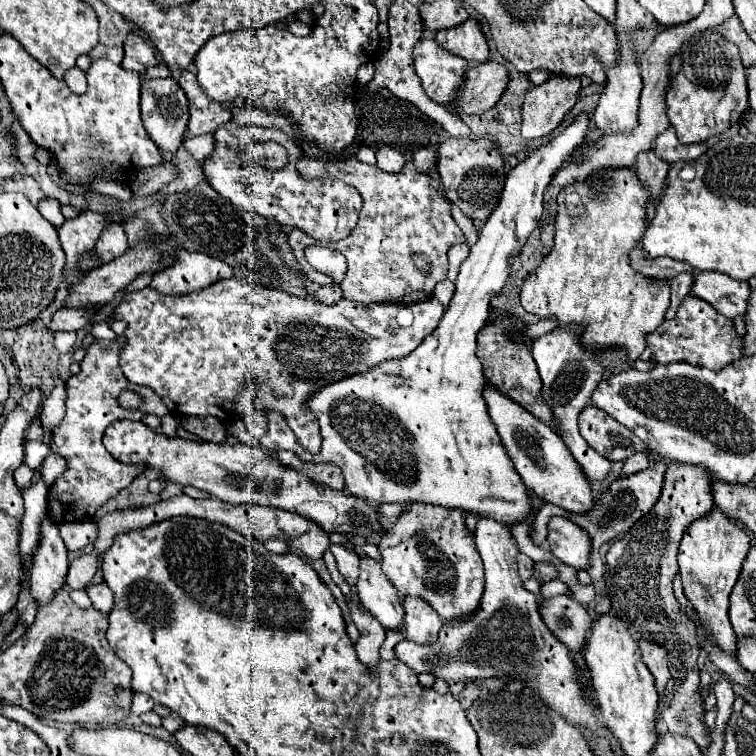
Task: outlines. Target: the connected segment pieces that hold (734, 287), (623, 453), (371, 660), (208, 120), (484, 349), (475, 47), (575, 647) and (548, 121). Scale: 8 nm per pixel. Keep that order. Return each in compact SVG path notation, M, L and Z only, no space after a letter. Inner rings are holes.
M698 273L690 293L710 303L724 317L734 319L738 315L744 315L750 287L746 281L732 281L722 273Z
M586 405L582 409L578 417L578 427L588 445L610 461L624 461L640 449L644 449L648 457L656 459L656 455L640 439L636 439L630 429L624 429L624 425L620 425L616 419L608 417L594 405Z
M352 595L350 599L346 599L348 607L350 607L350 617L352 621L356 623L358 631L360 631L360 639L356 643L356 651L358 651L358 659L368 665L368 667L374 667L378 661L380 661L380 655L378 655L378 649L380 645L384 643L386 639L386 631L384 627L372 617L368 615L366 611L360 609L360 599L358 595Z
M182 71L178 77L180 87L184 89L188 97L188 107L190 107L190 121L188 121L188 131L192 135L204 135L204 133L214 133L224 121L232 119L230 105L212 101L206 97L196 81L196 75L190 71Z
M496 321L496 323L488 323L478 333L476 357L484 365L484 375L488 379L488 385L498 389L506 397L510 397L520 407L528 409L534 417L538 417L544 425L548 425L550 429L554 429L558 433L560 427L556 425L552 409L542 399L542 379L538 375L538 369L536 369L536 363L530 355L530 349L524 345L512 345L512 341L508 341L508 333L504 333L504 329L508 329L508 321L504 325L500 325L500 321Z
M468 19L452 29L444 29L436 33L436 41L448 49L450 53L456 53L464 57L466 61L484 63L488 59L488 41L480 29L478 19Z
M568 595L552 597L542 601L540 613L544 617L544 623L548 629L572 651L580 651L584 645L584 639L588 637L592 629L594 617Z
M552 75L544 85L534 85L526 93L522 107L522 137L538 139L550 135L576 105L580 79Z

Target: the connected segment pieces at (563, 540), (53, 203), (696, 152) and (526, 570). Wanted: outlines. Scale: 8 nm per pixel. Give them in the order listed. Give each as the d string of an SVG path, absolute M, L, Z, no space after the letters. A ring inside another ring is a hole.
M552 517L548 523L548 549L562 563L574 569L590 569L590 535L566 517Z
M42 197L38 203L38 211L54 225L60 227L64 223L64 215L60 211L60 201L58 199L50 199L50 197Z
M668 127L664 133L660 133L660 137L656 137L654 141L654 151L660 159L668 161L668 163L676 163L676 161L694 161L696 157L700 157L706 151L706 143L696 143L696 145L682 145L676 139L676 133L672 127Z
M518 555L518 575L522 581L532 577L532 559L526 555Z

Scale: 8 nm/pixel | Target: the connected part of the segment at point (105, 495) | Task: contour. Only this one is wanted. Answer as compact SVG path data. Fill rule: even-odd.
M120 335L120 337L116 337L114 341L102 341L102 339L98 339L98 341L94 341L92 345L88 345L86 347L86 355L84 355L84 359L82 359L82 363L80 363L80 373L78 375L72 375L68 381L66 381L66 415L64 415L64 419L58 423L58 425L54 425L52 427L52 439L50 439L50 449L54 451L54 453L58 453L58 455L62 455L64 459L66 459L66 463L68 463L68 469L48 487L48 517L54 521L54 523L68 523L68 521L86 521L86 519L94 519L94 515L96 515L96 511L108 501L108 499L112 499L120 489L124 489L126 485L130 485L140 473L144 473L144 465L142 463L122 463L122 461L116 461L108 451L106 451L106 447L102 445L102 437L104 437L104 429L108 427L108 425L112 425L114 421L118 421L118 419L132 419L132 421L142 421L142 417L144 415L148 415L148 413L152 413L152 415L158 415L158 417L164 417L164 415L168 415L168 409L166 409L166 405L162 403L162 399L150 389L150 387L144 387L144 385L134 385L134 389L132 389L132 383L124 377L124 373L122 373L122 369L120 369L120 351L124 349L124 343L126 343L126 337L124 335ZM122 389L132 389L132 391L136 391L136 393L140 393L142 395L142 399L144 399L144 403L142 403L142 407L140 409L136 409L136 411L128 411L128 409L122 409L120 405L118 405L118 395L120 395L120 391Z

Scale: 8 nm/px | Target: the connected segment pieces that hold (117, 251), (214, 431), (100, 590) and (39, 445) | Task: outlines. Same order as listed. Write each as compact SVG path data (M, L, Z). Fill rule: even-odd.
M118 223L106 225L98 243L96 243L96 255L98 255L100 263L102 265L110 263L112 259L120 257L126 249L128 249L128 241L126 241L122 225L118 225Z
M184 417L182 427L210 443L222 443L226 439L226 429L216 417Z
M98 583L98 585L90 585L86 589L88 597L92 599L92 607L96 607L96 611L108 615L112 605L114 605L114 593L110 591L110 587L106 583Z
M24 441L24 463L32 469L38 471L38 467L42 465L42 459L48 453L48 445L44 441Z

